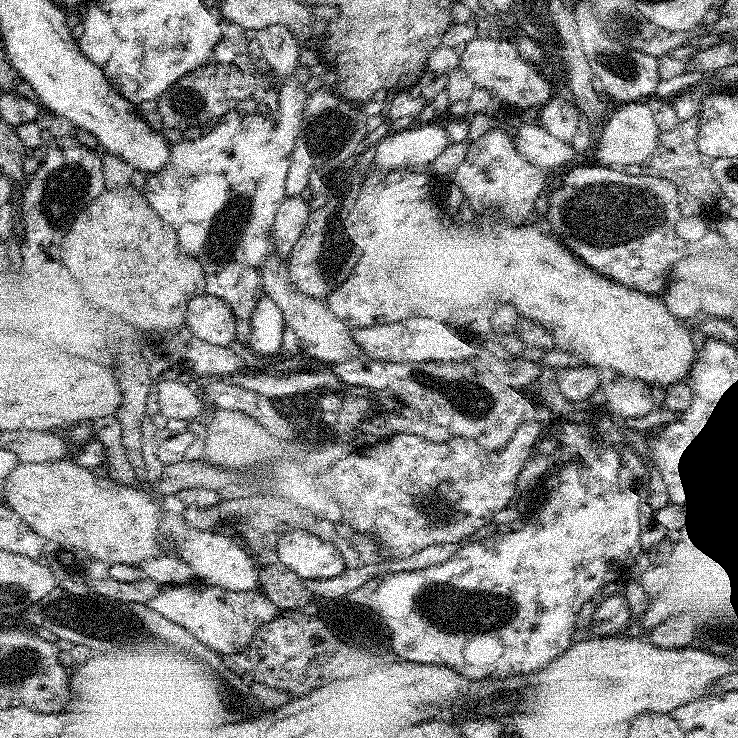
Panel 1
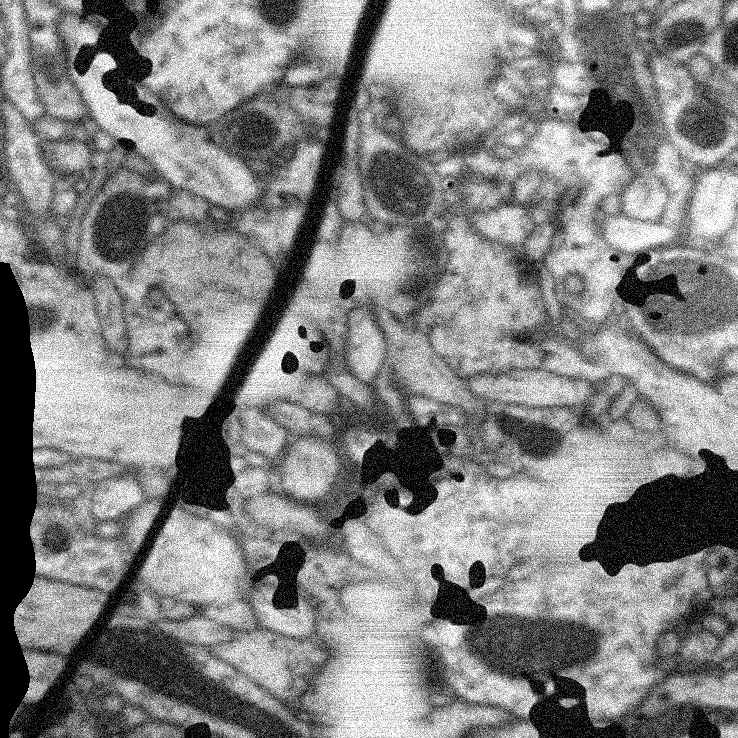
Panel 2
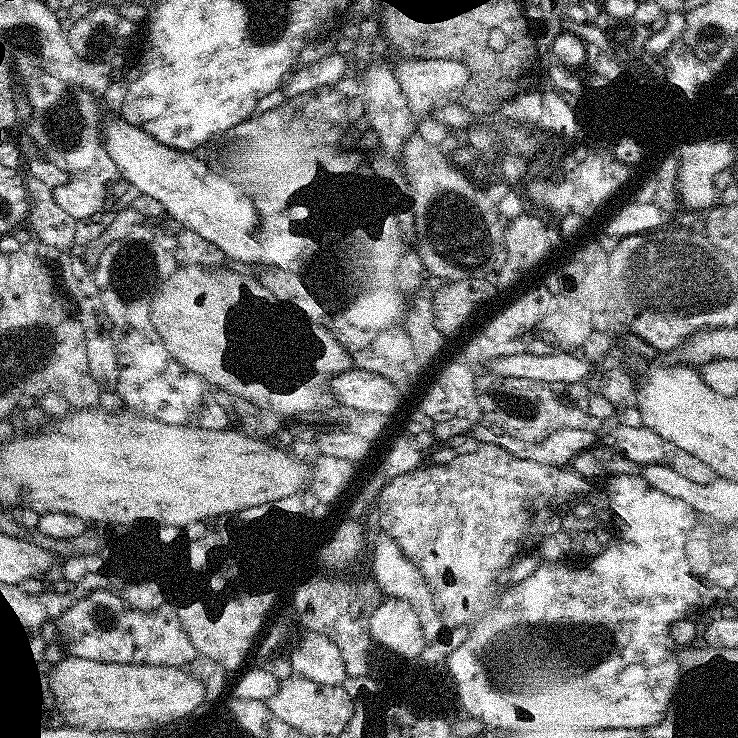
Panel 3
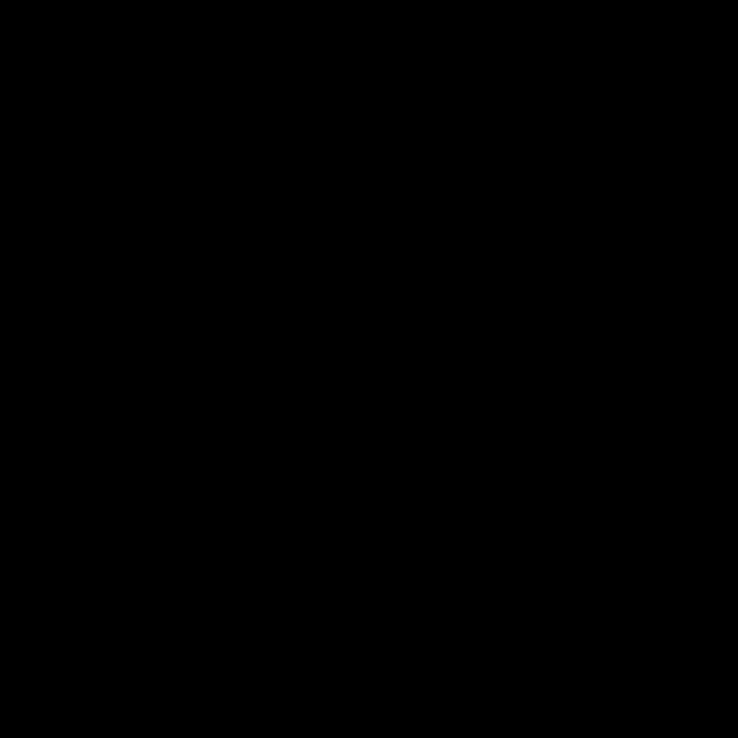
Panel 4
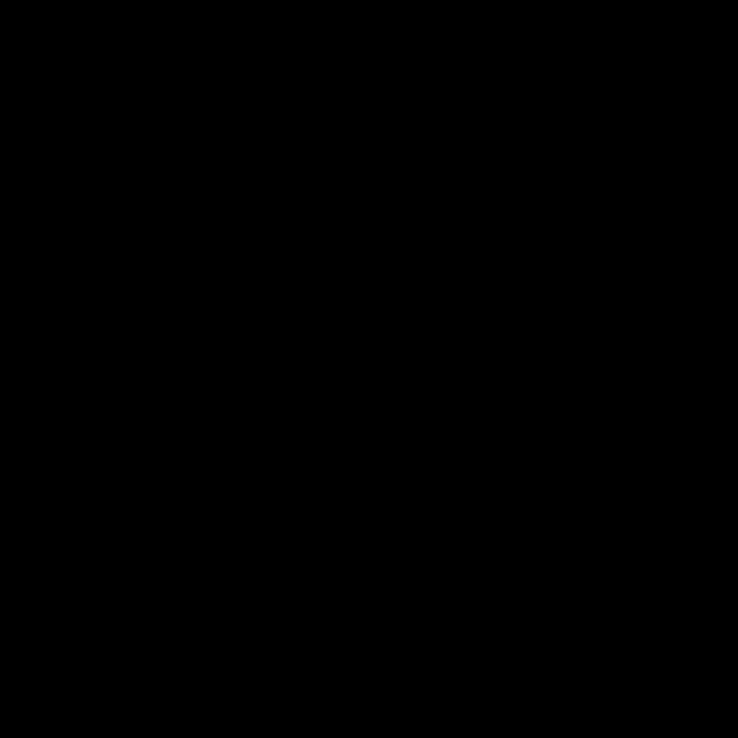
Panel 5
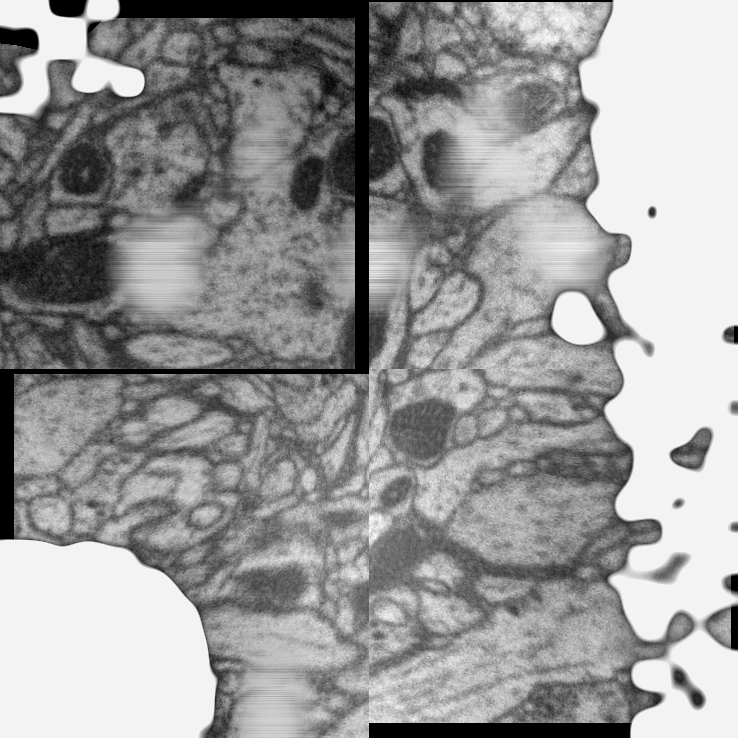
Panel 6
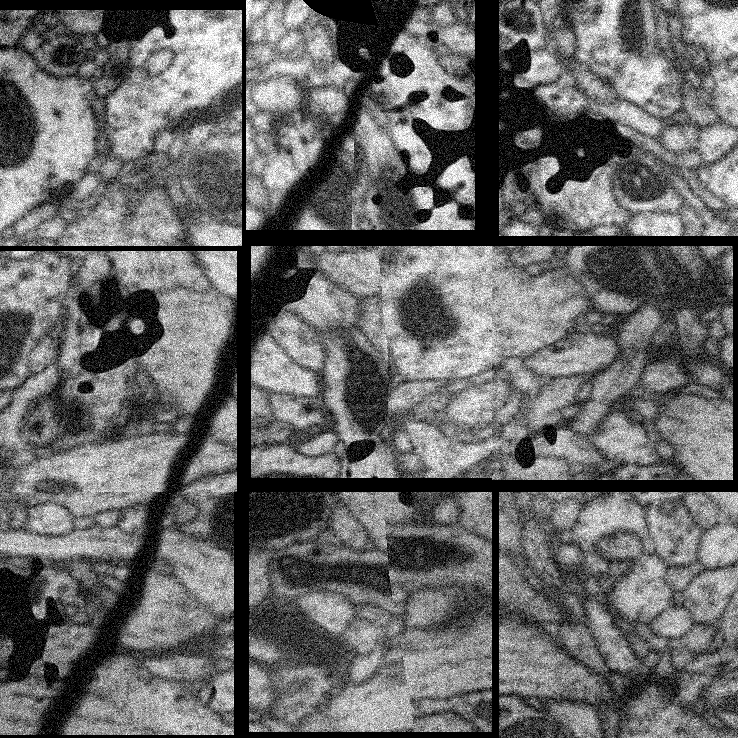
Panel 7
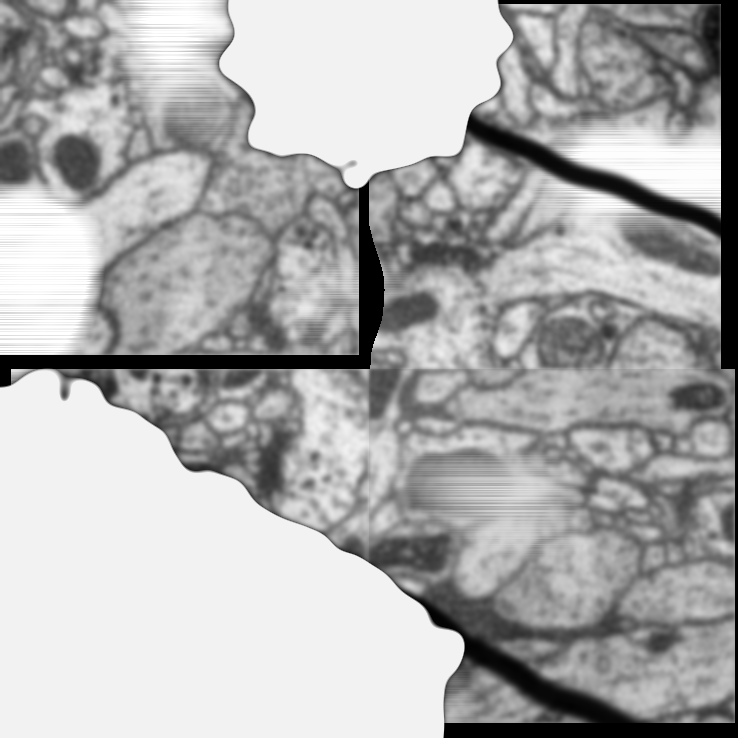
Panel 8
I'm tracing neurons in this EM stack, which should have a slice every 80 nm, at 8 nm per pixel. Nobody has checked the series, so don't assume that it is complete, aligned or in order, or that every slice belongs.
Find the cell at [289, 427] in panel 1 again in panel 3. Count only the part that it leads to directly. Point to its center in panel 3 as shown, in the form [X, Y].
[346, 445]

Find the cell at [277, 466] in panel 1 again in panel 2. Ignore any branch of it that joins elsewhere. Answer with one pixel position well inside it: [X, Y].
[364, 546]

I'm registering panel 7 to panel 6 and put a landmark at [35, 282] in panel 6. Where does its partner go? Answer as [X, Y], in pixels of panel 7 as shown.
[683, 280]

